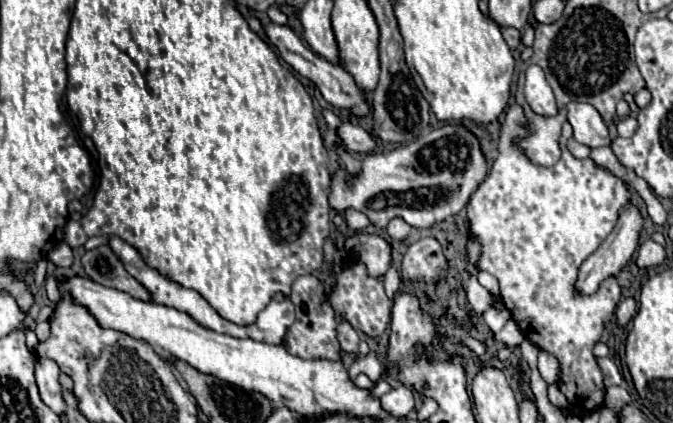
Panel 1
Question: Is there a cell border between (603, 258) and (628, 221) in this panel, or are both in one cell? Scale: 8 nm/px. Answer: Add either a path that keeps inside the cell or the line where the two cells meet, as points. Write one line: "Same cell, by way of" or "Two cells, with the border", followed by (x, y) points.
Same cell, by way of (613, 247)

